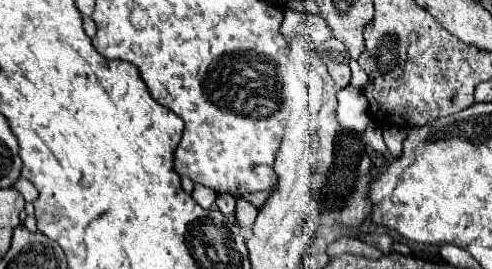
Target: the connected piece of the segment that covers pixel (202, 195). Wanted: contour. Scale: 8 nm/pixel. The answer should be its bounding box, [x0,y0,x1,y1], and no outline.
[193,185,217,209]

